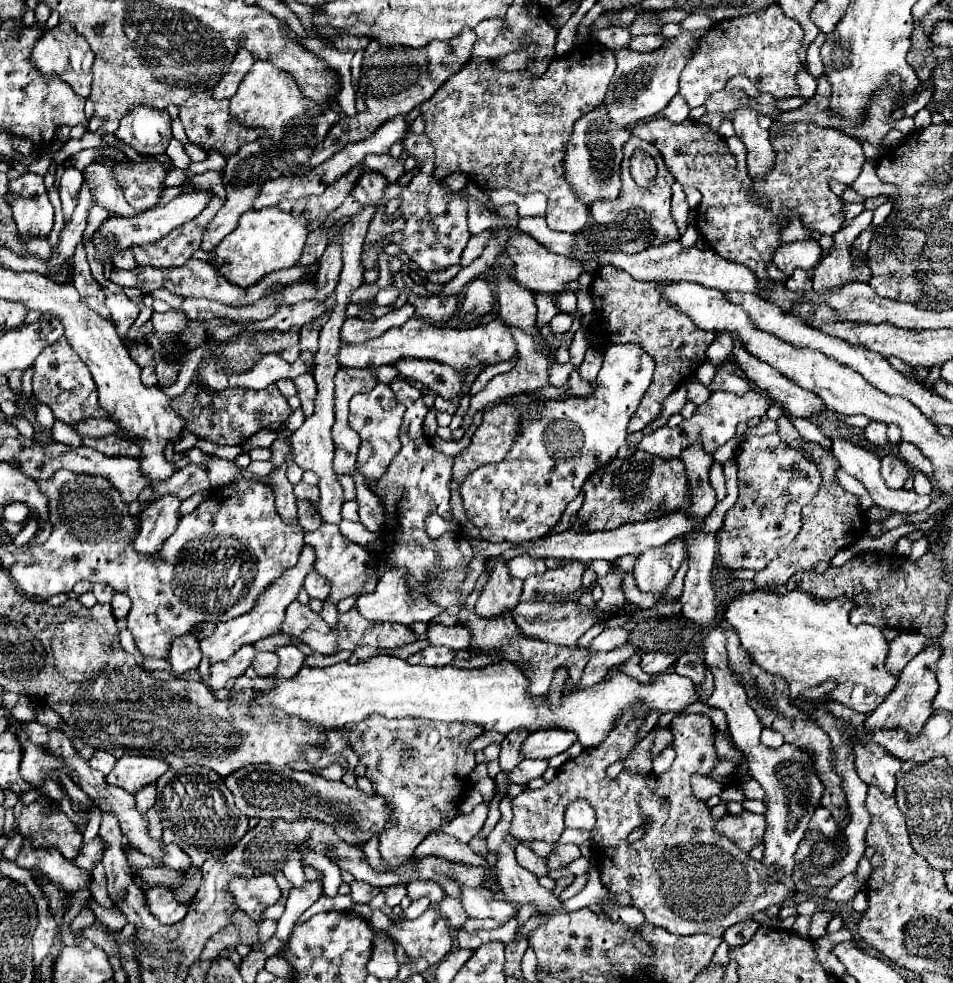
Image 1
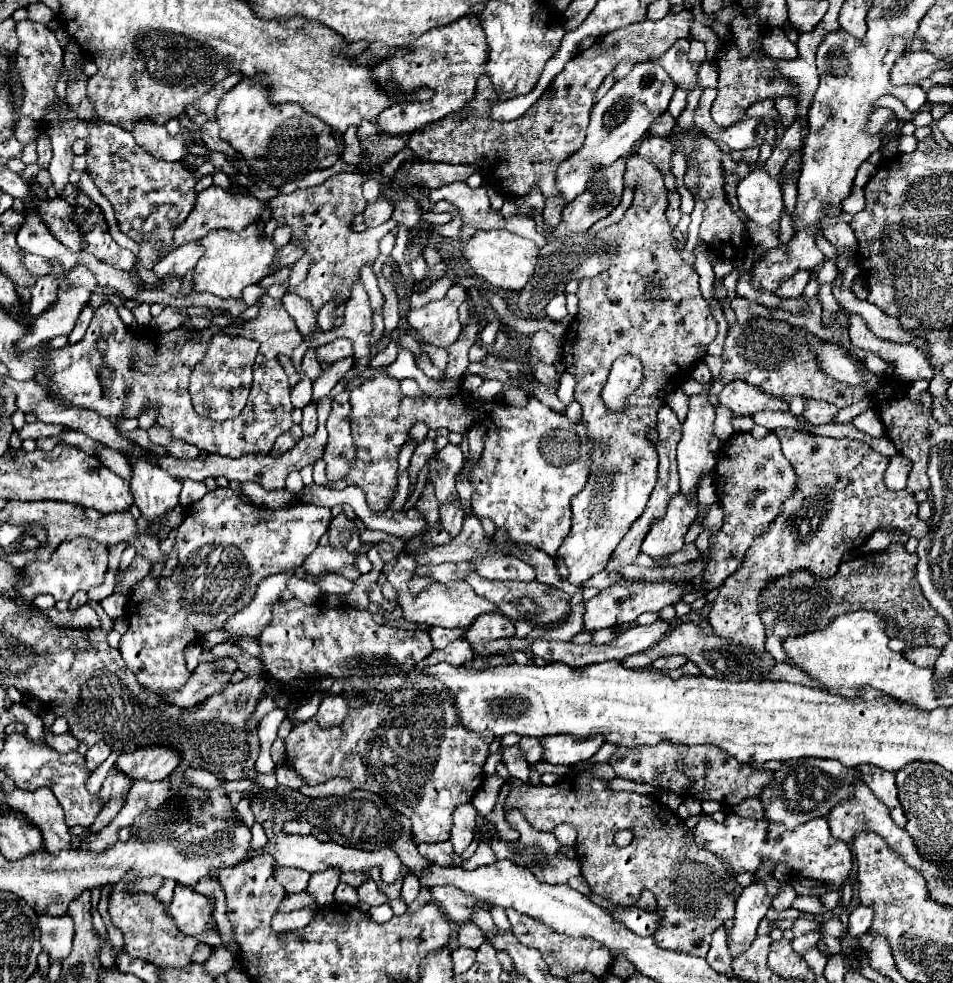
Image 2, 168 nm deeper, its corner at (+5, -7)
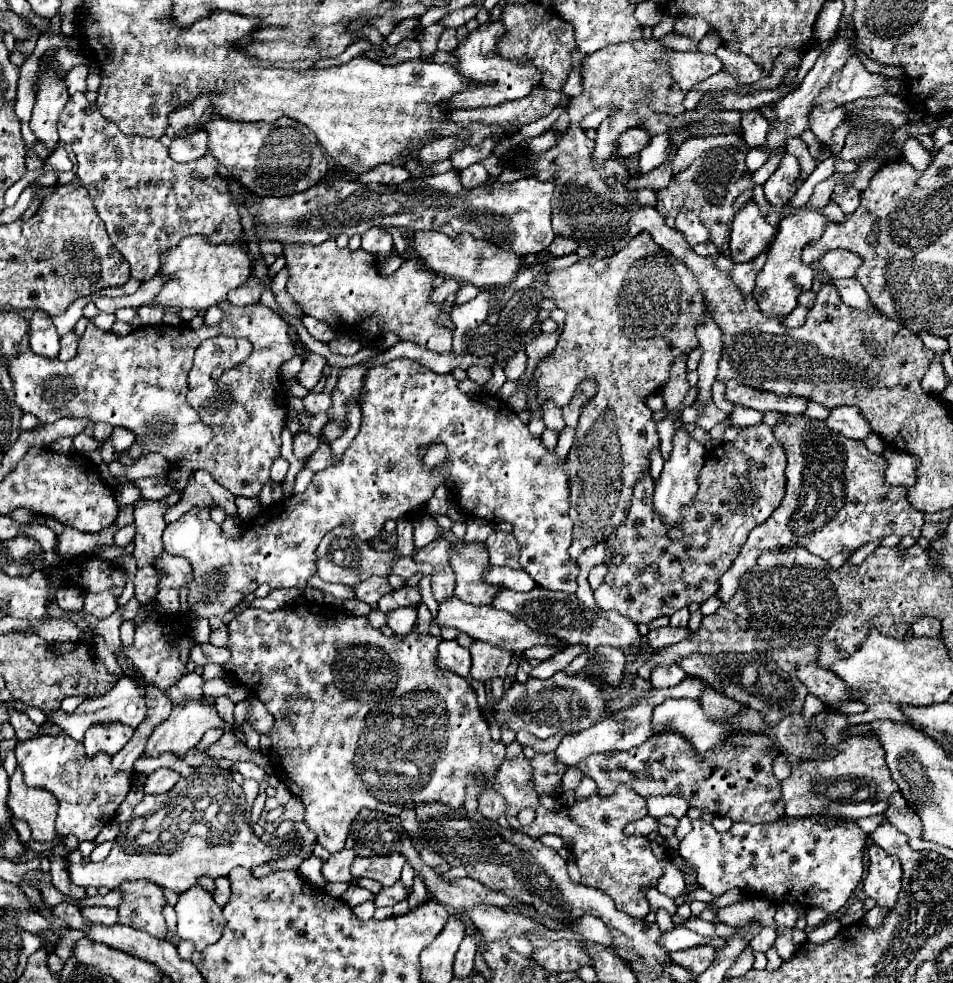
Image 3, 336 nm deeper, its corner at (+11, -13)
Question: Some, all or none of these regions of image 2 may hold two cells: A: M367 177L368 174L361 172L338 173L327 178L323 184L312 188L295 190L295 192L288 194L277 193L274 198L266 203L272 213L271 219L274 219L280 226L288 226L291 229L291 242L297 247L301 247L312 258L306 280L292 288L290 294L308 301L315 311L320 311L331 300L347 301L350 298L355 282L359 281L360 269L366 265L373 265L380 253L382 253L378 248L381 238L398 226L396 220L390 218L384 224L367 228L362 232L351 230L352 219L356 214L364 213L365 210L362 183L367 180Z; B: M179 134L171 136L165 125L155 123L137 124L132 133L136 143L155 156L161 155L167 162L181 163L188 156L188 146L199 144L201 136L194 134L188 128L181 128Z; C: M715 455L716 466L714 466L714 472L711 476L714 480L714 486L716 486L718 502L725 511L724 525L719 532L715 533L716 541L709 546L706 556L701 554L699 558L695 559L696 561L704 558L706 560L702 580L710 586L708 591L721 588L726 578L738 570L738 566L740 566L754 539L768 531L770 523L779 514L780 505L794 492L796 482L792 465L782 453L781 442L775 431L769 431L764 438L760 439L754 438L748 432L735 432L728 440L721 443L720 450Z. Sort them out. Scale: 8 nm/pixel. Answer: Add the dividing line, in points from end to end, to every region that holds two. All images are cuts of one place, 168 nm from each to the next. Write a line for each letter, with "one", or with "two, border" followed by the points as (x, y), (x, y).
A: one
B: one
C: one

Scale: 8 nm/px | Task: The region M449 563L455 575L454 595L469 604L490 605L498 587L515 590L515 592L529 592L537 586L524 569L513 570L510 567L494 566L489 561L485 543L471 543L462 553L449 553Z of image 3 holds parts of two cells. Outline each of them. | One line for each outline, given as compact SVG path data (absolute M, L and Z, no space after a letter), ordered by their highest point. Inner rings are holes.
M471 543L462 553L449 553L449 563L453 567L455 575L455 590L454 595L469 604L475 605L490 605L499 586L493 586L483 580L483 572L489 566L488 549L485 543Z
M491 562L483 572L483 580L493 586L515 590L515 592L529 592L537 586L524 569L513 570L510 567L494 566Z

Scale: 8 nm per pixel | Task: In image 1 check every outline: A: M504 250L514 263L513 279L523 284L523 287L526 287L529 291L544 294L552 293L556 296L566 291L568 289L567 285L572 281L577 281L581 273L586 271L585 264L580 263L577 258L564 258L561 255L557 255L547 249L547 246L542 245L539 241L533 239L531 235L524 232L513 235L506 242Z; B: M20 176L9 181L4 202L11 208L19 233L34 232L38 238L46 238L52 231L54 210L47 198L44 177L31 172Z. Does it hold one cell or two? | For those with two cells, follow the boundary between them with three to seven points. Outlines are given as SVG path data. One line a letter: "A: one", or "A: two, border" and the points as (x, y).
A: one
B: one

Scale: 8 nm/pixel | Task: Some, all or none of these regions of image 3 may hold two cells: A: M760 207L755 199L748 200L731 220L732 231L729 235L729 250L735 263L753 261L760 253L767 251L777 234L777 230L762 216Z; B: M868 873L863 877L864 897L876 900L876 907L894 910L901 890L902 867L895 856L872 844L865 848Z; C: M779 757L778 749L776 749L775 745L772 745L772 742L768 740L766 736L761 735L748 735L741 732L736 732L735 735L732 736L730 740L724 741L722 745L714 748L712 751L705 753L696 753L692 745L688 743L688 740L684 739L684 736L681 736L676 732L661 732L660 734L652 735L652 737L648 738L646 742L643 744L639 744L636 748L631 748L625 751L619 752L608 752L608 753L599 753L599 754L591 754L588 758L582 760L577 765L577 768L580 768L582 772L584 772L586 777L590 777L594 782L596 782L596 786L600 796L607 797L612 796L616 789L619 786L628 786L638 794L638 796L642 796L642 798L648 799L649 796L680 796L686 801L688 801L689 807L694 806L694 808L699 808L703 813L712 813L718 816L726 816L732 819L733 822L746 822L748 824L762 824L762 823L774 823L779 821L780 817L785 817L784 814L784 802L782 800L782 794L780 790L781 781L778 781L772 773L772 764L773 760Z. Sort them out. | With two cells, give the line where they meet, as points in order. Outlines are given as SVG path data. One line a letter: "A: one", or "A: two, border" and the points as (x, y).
A: one
B: one
C: one

